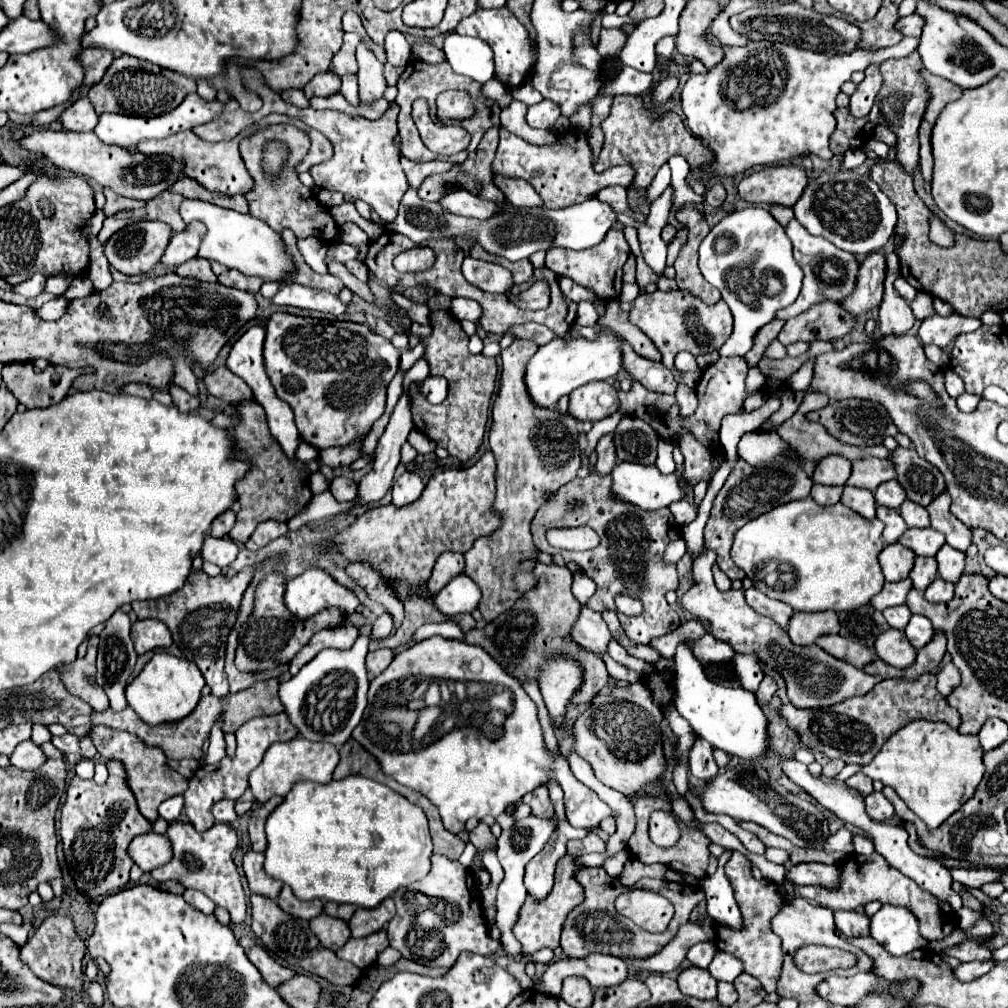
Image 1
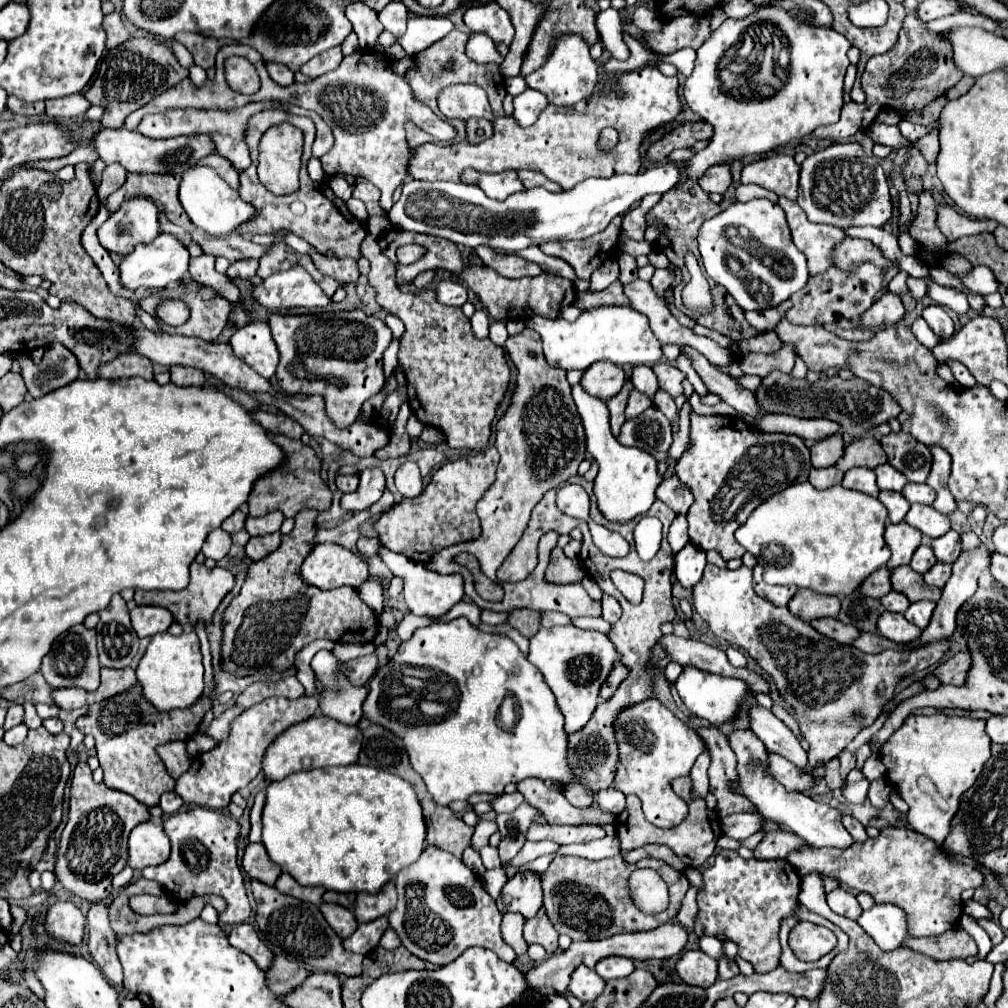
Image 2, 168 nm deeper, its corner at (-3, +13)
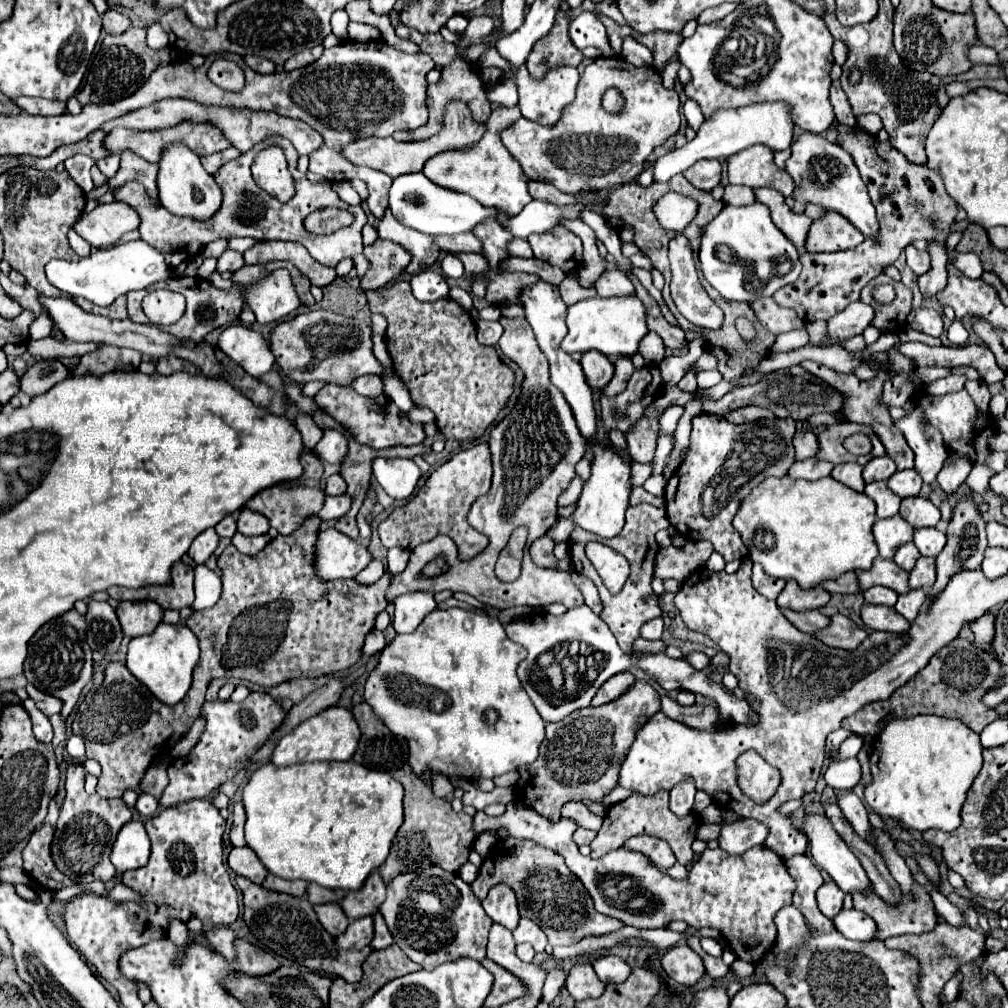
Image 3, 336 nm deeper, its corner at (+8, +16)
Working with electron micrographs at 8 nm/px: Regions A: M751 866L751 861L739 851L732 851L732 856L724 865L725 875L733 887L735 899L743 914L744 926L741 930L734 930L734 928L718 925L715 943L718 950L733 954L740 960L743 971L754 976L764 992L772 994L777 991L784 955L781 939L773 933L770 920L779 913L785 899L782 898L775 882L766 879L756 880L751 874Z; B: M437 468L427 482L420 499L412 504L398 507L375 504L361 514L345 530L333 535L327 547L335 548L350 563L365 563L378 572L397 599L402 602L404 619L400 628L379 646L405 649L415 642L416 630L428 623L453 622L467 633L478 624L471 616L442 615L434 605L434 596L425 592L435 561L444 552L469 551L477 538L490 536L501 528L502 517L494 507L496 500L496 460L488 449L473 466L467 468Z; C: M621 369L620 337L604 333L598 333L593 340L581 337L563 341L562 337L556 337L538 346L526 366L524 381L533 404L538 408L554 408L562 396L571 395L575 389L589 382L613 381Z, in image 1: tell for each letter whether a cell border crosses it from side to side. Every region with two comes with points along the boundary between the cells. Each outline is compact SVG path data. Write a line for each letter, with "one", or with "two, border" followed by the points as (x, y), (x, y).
A: one
B: one
C: one

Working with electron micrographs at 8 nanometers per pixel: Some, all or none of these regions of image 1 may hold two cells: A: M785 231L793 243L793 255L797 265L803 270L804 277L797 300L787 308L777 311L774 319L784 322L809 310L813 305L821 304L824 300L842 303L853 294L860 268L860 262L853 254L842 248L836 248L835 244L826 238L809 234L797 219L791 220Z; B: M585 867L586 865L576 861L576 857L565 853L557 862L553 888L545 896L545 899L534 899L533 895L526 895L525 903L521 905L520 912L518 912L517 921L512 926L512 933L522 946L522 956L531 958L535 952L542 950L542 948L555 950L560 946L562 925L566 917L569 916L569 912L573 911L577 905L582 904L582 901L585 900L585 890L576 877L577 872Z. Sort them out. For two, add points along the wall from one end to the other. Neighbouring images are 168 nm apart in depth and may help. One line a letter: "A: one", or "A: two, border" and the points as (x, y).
A: one
B: one

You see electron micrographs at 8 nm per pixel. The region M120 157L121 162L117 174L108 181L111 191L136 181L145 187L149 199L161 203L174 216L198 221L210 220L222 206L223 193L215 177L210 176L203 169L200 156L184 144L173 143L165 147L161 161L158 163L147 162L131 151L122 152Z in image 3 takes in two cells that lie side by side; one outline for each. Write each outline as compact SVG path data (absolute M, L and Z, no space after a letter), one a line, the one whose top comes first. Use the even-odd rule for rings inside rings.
M181 143L165 147L161 161L158 162L157 188L158 203L174 216L207 221L216 215L223 202L223 193L215 177L203 169L200 156Z
M131 151L120 154L121 162L117 174L111 178L109 190L114 191L122 188L129 182L136 181L145 187L149 199L159 201L159 191L157 188L158 163L147 162L140 156L134 155Z

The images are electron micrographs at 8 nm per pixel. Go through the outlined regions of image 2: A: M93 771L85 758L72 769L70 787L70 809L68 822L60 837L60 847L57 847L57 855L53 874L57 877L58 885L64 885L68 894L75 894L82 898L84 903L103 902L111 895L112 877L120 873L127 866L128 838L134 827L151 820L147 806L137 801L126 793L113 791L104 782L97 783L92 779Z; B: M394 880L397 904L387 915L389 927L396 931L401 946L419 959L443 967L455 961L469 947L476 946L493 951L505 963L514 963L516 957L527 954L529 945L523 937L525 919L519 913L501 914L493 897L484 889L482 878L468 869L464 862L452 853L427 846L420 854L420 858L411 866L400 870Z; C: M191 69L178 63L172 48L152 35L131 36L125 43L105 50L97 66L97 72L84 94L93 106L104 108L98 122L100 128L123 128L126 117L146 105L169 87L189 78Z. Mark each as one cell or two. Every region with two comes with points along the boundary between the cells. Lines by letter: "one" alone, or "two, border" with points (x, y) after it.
A: one
B: two, border (503, 914), (500, 934), (517, 956)
C: one

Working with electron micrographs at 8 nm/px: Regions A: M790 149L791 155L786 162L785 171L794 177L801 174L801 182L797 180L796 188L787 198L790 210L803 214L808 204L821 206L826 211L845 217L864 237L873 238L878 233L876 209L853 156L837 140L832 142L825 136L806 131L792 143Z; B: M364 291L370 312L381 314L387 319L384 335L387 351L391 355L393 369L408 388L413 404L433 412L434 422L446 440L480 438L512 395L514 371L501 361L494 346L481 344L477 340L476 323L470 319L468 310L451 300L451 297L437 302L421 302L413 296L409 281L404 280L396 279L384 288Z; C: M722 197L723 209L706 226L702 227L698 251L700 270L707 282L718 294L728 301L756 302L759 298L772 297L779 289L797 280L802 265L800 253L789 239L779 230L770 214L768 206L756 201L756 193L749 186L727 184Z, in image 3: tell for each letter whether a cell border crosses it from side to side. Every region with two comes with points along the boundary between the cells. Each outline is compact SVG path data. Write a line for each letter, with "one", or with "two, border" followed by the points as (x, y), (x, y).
A: one
B: one
C: two, border (755, 201), (750, 204), (724, 205)

